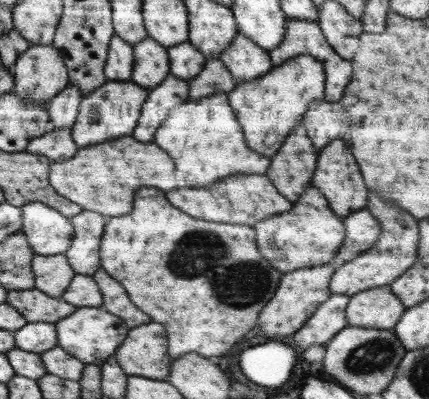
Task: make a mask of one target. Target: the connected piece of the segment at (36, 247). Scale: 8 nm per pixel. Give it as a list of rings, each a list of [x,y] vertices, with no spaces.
[[[42,202],[27,203],[21,207],[23,213],[22,232],[27,235],[27,240],[33,251],[40,255],[65,254],[72,244],[72,235],[75,235],[75,227],[72,219],[65,216],[49,204]]]

